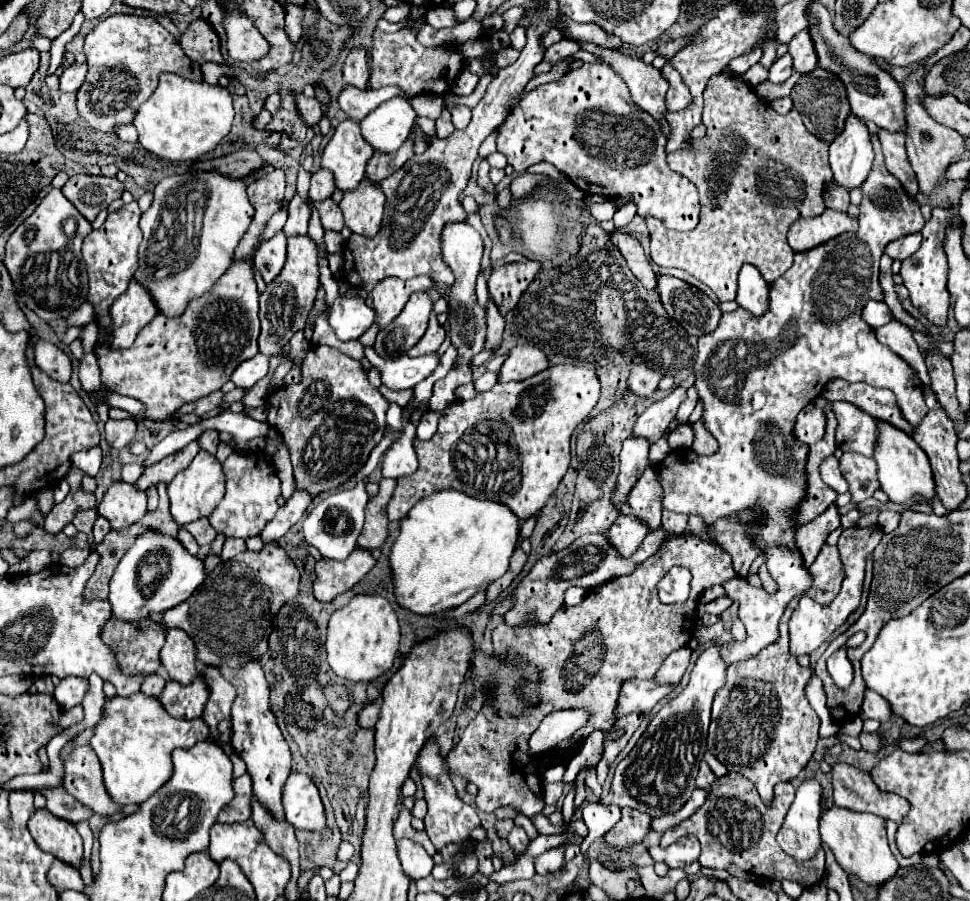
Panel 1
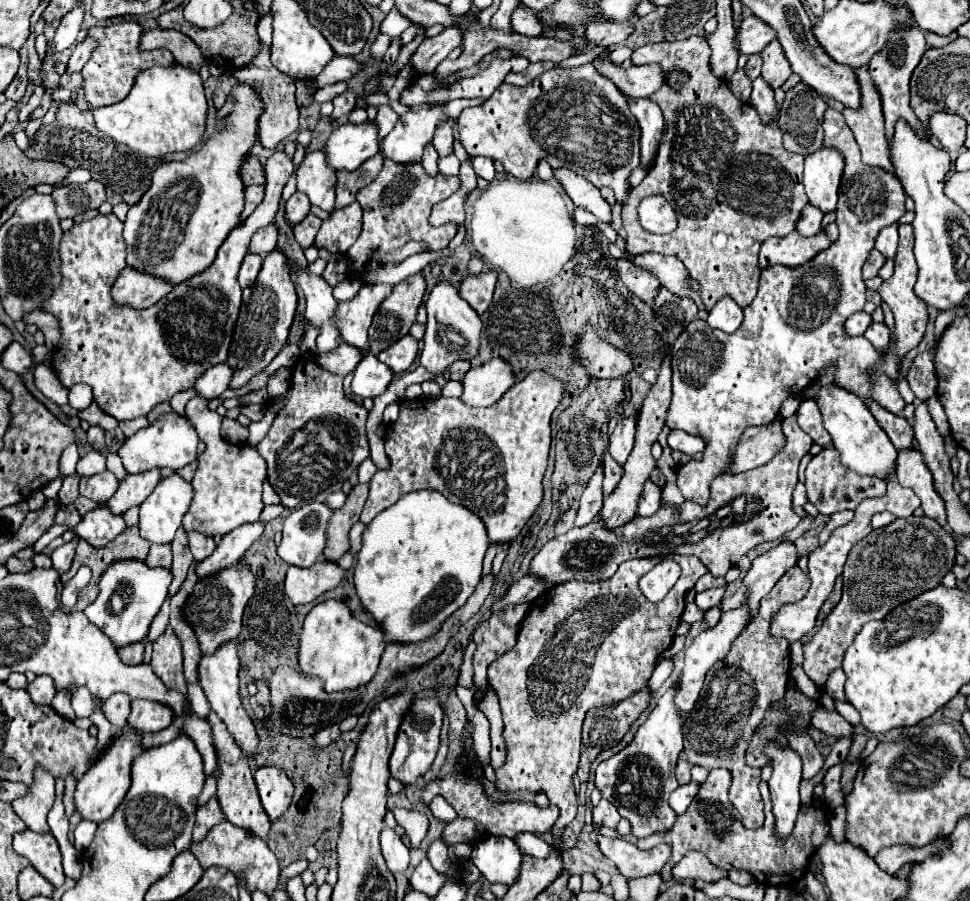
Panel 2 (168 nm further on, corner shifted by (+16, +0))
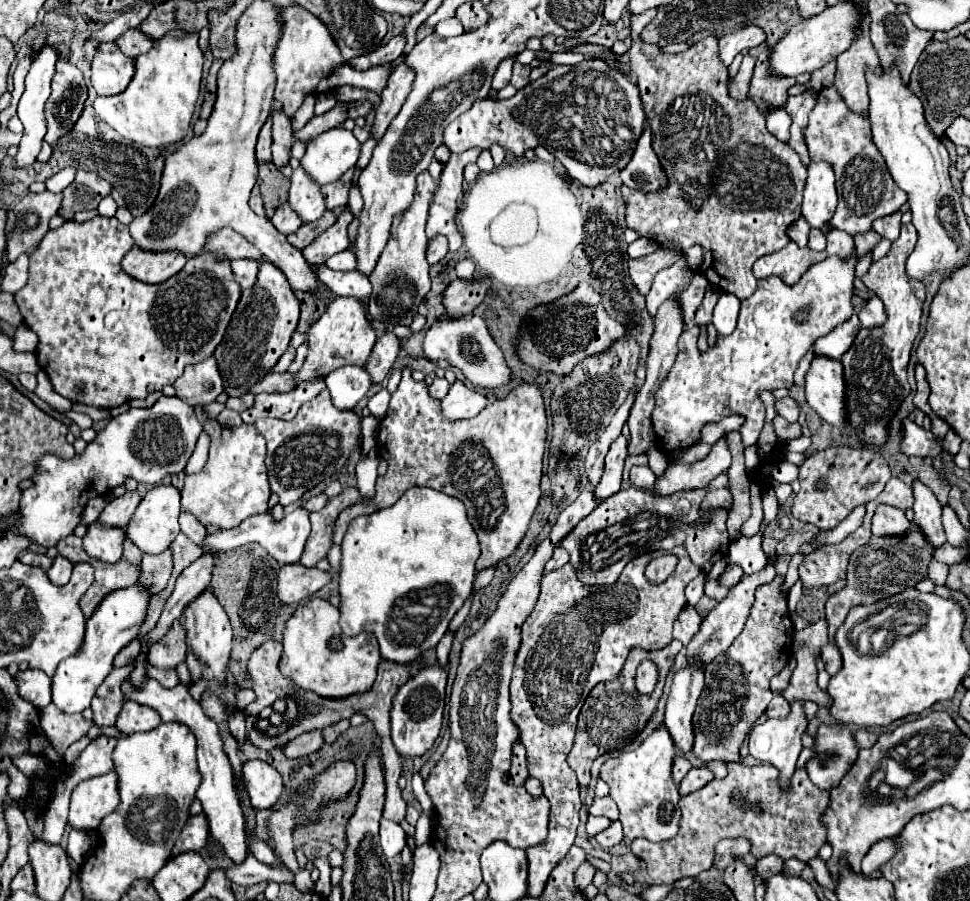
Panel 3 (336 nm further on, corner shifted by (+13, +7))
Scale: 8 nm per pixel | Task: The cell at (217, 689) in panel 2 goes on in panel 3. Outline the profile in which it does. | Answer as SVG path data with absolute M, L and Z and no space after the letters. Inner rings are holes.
M209 588L197 598L193 600L187 608L185 608L185 630L187 630L187 644L191 648L191 652L213 672L215 682L223 688L227 684L227 670L229 670L229 658L231 658L231 646L233 646L233 630L231 630L231 622L227 612L223 610L223 606L219 604L219 600L215 598L213 592L209 592Z

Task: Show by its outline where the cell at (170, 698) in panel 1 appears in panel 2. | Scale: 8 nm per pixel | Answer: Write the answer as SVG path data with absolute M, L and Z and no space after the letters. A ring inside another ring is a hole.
M134 699L130 703L128 727L142 733L156 733L166 729L172 723L172 711L168 707L160 707L158 703L148 703L144 699Z

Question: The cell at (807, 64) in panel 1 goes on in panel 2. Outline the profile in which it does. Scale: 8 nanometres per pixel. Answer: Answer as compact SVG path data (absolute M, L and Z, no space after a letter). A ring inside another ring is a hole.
M774 39L762 53L762 73L760 77L772 87L778 89L784 85L784 81L792 75L792 67L788 63L788 59L784 57L784 51L780 47L780 43Z

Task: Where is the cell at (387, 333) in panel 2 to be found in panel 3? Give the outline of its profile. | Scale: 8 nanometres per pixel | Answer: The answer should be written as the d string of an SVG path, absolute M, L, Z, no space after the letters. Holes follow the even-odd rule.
M423 170L417 180L417 192L413 204L397 214L393 218L391 236L389 242L375 266L375 270L369 274L369 280L373 284L373 292L369 296L369 314L385 322L387 332L391 332L395 326L411 326L413 318L417 316L417 308L425 294L431 290L431 276L429 276L429 264L425 260L425 248L427 248L427 236L425 236L425 222L427 222L427 210L429 204L437 192L437 182L431 180L431 174Z

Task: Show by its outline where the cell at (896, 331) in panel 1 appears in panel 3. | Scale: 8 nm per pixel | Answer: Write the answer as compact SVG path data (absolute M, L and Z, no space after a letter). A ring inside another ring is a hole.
M871 298L863 310L859 312L859 320L861 320L861 326L863 328L877 328L877 326L883 326L883 320L887 320L887 314L885 314L885 306L879 298Z

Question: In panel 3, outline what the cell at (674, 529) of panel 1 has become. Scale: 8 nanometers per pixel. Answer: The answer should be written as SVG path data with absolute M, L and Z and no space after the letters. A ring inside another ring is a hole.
M633 466L631 468L631 484L641 488L641 490L647 490L651 488L651 484L655 484L655 474L651 474L651 470L647 466Z

